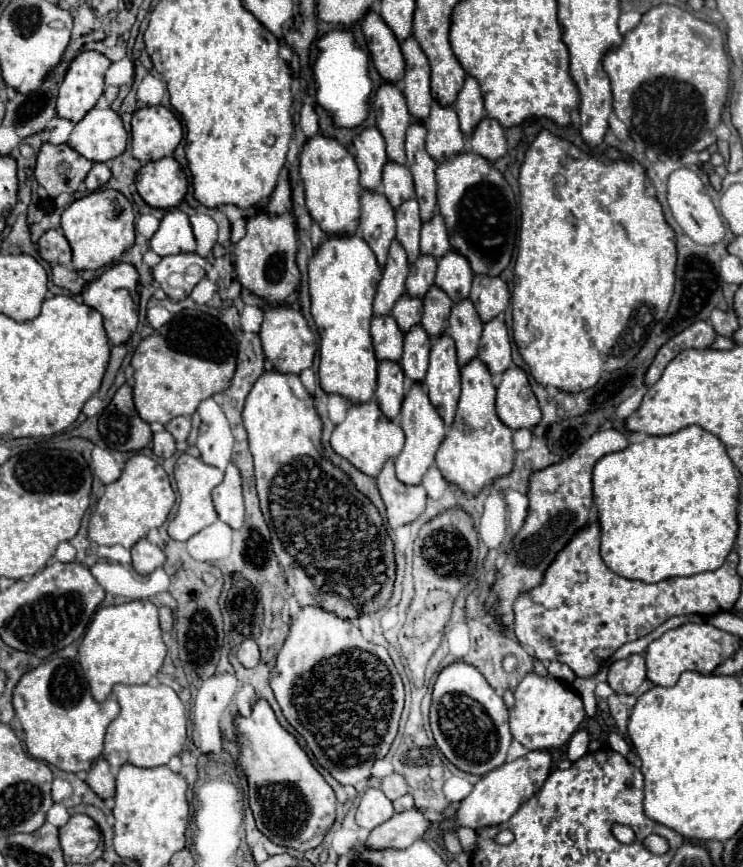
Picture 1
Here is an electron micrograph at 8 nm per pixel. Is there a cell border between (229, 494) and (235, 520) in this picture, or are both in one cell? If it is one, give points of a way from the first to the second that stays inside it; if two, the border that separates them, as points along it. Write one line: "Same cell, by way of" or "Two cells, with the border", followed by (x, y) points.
Same cell, by way of (239, 511)

